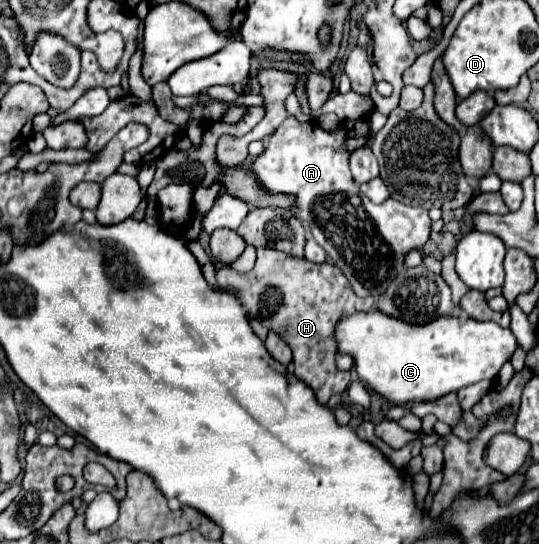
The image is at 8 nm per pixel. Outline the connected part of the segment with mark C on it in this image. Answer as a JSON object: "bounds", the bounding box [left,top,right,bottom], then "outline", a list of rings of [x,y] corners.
{"bounds":[336,311,518,405],"outline":[[[358,311],[348,317],[340,317],[336,329],[338,353],[350,355],[358,379],[380,397],[388,399],[394,405],[414,405],[422,401],[436,401],[438,397],[458,391],[466,385],[478,383],[482,379],[494,379],[500,367],[510,359],[518,347],[516,337],[510,329],[502,329],[494,321],[474,321],[472,317],[438,317],[426,325],[406,325],[406,321],[394,321],[382,311]]]}

